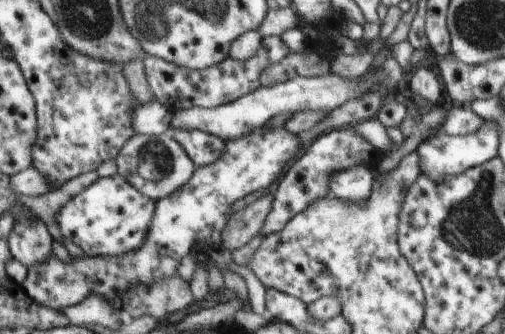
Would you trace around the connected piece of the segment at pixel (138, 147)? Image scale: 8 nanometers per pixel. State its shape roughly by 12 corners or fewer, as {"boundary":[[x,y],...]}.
{"boundary":[[170,133],[135,136],[118,174],[155,202],[189,182],[195,164]]}

